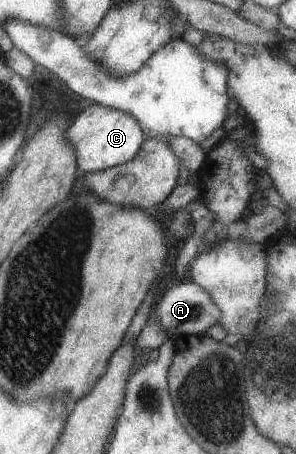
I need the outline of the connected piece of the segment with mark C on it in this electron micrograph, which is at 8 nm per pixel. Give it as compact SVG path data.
M94 102L71 123L66 130L66 138L72 142L76 152L78 178L130 161L145 140L140 124L136 118L132 118L132 114L124 114L120 110L113 110Z

